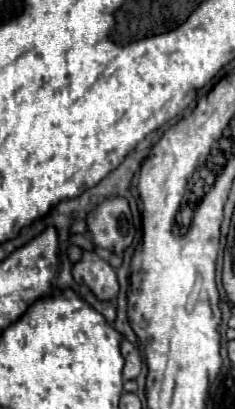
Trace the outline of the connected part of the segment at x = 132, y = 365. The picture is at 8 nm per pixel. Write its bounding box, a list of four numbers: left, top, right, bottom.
[120,340,142,380]

